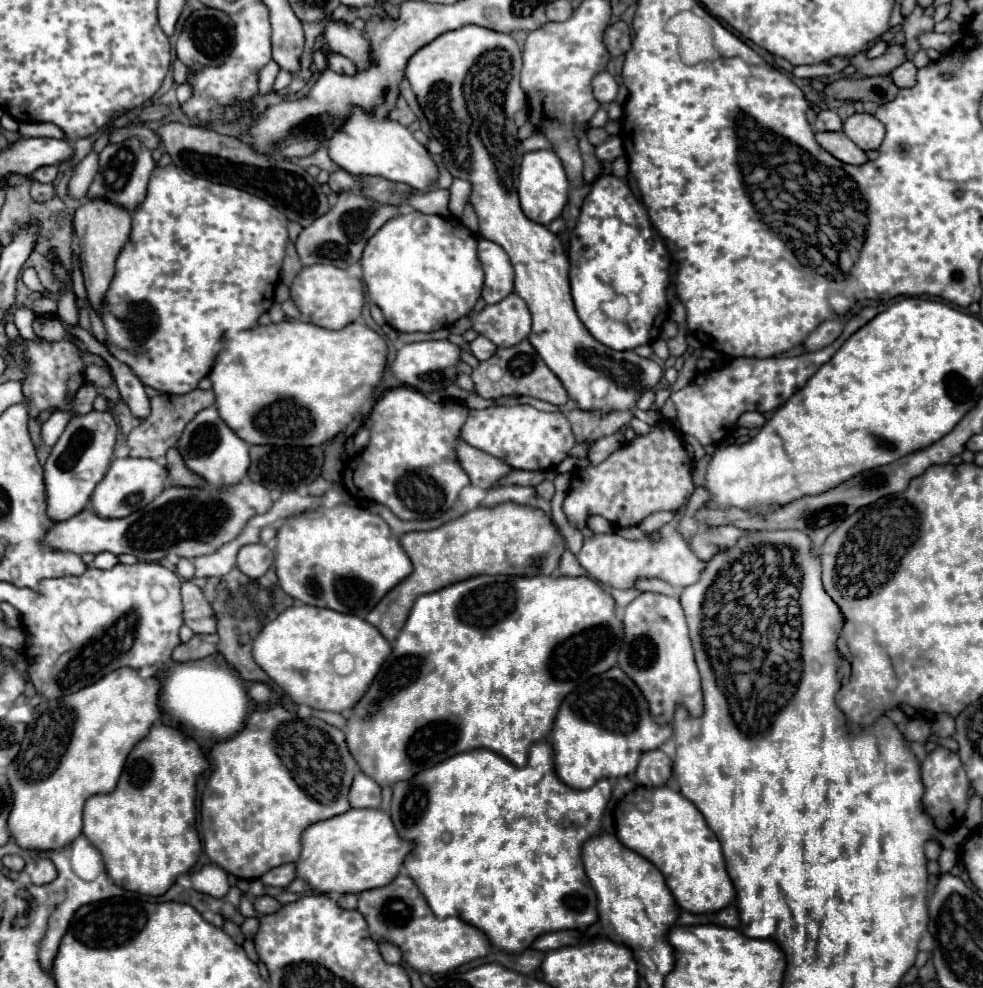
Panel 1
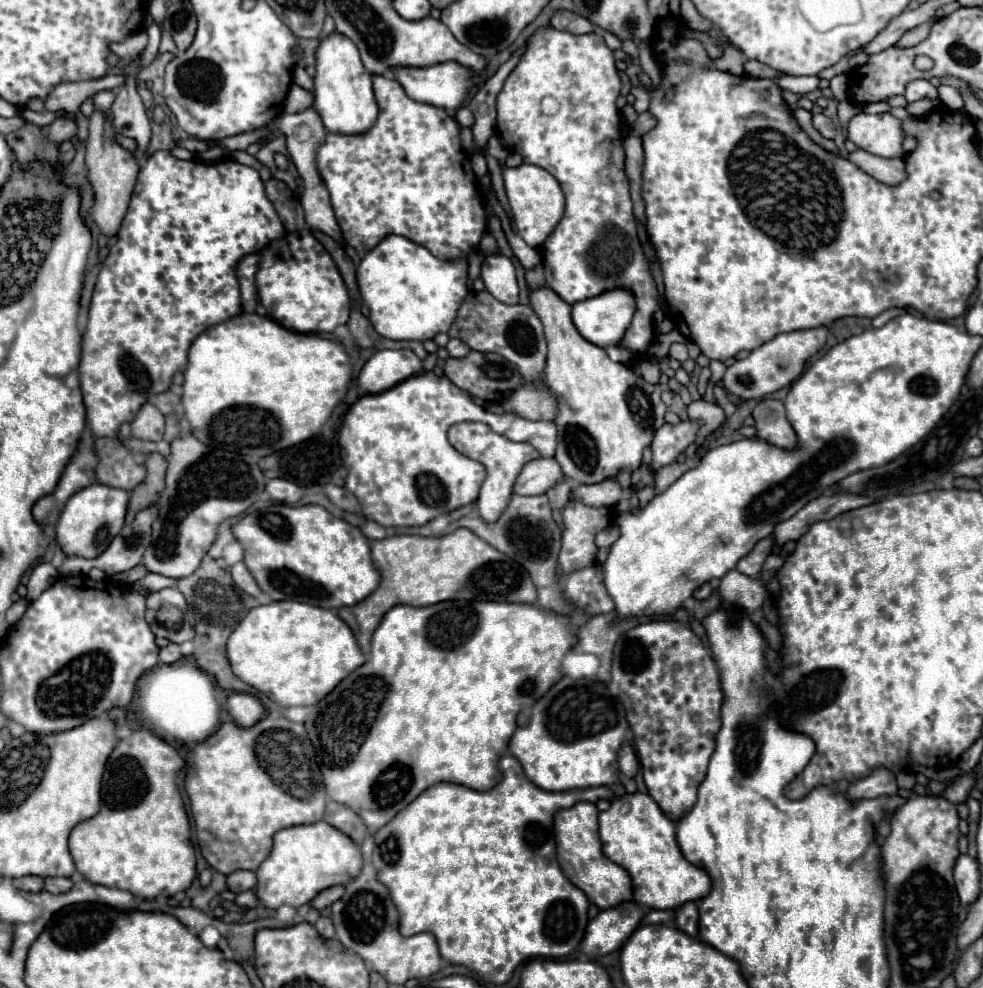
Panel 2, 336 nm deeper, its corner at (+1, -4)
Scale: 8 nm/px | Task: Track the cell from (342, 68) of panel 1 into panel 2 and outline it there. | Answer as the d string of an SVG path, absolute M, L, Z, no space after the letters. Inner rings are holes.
M373 75L373 91L377 95L377 103L379 103L379 119L375 123L375 127L371 131L367 131L365 135L355 135L355 137L343 137L343 135L333 135L329 133L325 143L319 147L317 151L317 167L319 167L319 173L325 181L325 187L329 189L329 195L331 195L331 205L333 205L333 211L335 211L335 217L337 217L337 223L343 231L343 237L345 241L355 247L359 253L367 253L371 251L383 237L395 233L395 235L401 235L401 237L407 237L409 241L415 241L417 245L423 245L425 249L429 249L435 257L439 259L457 259L457 257L467 257L469 249L471 247L477 247L479 245L479 239L481 235L487 231L487 219L485 219L485 207L483 207L483 199L479 195L479 189L477 189L477 181L475 181L475 173L469 165L469 157L467 153L463 151L461 147L461 139L459 139L459 125L455 123L455 119L445 111L445 109L439 109L439 107L433 107L433 105L427 105L427 103L419 103L419 101L413 101L411 97L405 95L403 87L395 81L395 79L389 79L387 75Z

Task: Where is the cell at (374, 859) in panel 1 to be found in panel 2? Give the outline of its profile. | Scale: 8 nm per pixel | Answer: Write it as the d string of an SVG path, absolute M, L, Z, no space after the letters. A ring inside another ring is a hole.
M325 821L313 825L295 825L281 829L273 837L273 851L257 869L257 897L265 907L277 909L281 905L307 905L319 891L333 885L351 883L363 869L363 855L359 845L343 831Z

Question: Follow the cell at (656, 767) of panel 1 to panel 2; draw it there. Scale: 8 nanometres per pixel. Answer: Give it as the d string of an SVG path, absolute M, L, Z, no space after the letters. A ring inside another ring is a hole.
M623 743L621 751L619 751L619 771L625 777L635 777L639 771L639 761L637 761L637 753L629 743Z

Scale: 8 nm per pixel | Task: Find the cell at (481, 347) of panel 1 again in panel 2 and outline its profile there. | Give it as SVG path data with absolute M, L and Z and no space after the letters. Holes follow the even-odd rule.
M451 339L451 341L447 343L447 351L449 351L451 357L465 357L471 349L469 349L469 345L467 345L465 341L461 341L461 339Z

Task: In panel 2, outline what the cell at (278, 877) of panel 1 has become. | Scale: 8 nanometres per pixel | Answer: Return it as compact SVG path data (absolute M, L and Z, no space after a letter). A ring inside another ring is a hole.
M235 871L227 875L227 887L233 893L255 889L255 885L257 885L257 875L253 871Z

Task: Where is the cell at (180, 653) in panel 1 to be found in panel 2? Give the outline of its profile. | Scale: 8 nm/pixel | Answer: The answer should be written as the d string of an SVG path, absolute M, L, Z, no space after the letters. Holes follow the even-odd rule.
M169 643L167 647L161 649L161 653L159 653L159 663L175 663L175 661L179 661L181 657L183 657L183 655L181 655L179 645L177 645L177 643Z

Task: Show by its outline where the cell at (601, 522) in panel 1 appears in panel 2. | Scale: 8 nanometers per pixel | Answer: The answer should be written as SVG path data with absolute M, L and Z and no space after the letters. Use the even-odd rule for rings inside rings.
M609 525L609 527L605 527L599 535L597 535L597 539L595 539L595 543L597 543L597 547L611 547L617 539L619 539L619 527L617 525Z

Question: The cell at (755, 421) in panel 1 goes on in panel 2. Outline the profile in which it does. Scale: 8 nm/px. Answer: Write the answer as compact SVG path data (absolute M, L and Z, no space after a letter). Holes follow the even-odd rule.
M775 399L759 401L757 407L753 409L753 419L755 419L755 429L759 439L769 441L781 449L795 447L797 437L785 417L785 407L781 401Z

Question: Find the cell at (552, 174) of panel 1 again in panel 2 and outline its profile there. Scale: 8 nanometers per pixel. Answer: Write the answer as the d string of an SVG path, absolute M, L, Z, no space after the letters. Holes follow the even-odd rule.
M523 163L515 169L505 167L502 171L502 177L505 181L507 199L509 199L511 213L513 213L519 235L523 237L523 241L527 245L541 247L543 241L547 239L547 235L551 233L551 229L555 229L555 225L559 223L559 219L563 215L565 197L563 197L559 181L549 171L545 171L537 165L529 165L529 163Z

